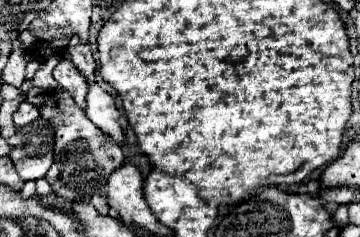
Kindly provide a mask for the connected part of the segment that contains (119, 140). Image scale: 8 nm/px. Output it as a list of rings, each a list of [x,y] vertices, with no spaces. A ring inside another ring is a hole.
[[[90,82],[86,116],[116,144],[124,144],[124,130],[120,128],[120,112],[114,104],[114,98],[104,92],[96,82]]]

